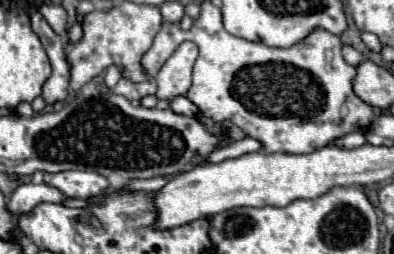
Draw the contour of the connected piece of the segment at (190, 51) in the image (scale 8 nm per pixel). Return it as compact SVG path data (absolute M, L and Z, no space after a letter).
M184 41L172 57L162 65L156 75L158 81L158 99L172 99L176 95L184 95L192 85L192 67L198 57L198 49L194 43Z

